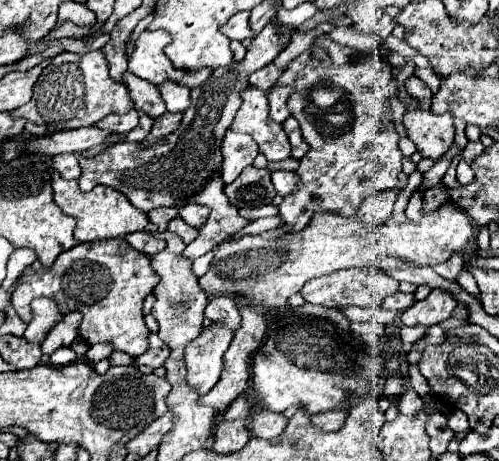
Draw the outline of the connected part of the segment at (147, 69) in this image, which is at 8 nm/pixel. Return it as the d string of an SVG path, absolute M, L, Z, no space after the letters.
M144 30L136 38L134 52L128 60L128 70L134 72L138 78L148 80L150 84L160 84L166 80L172 80L176 84L182 84L186 88L200 86L212 70L180 70L174 68L168 56L164 54L164 48L168 46L168 32L166 30Z

